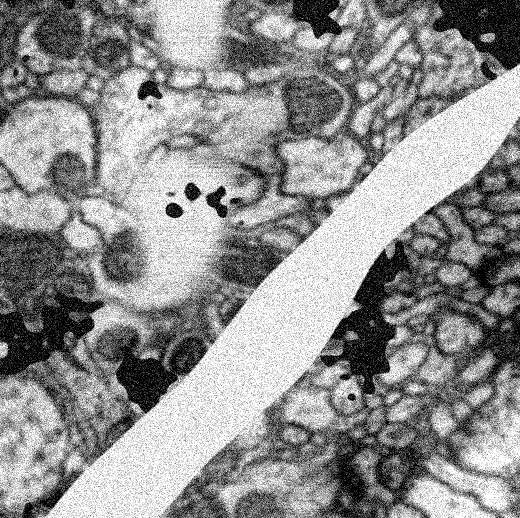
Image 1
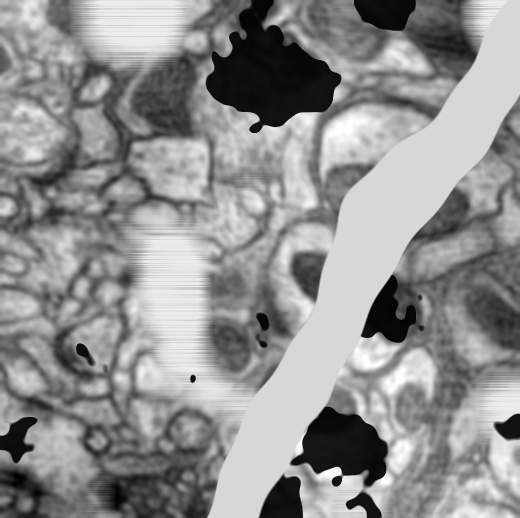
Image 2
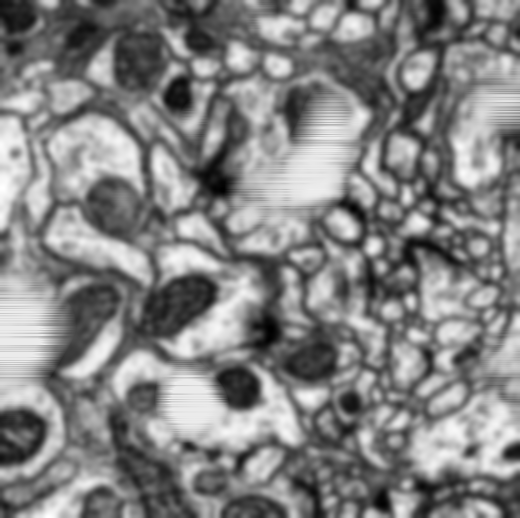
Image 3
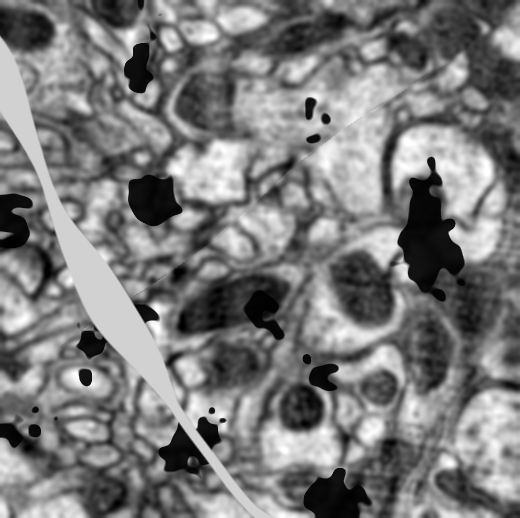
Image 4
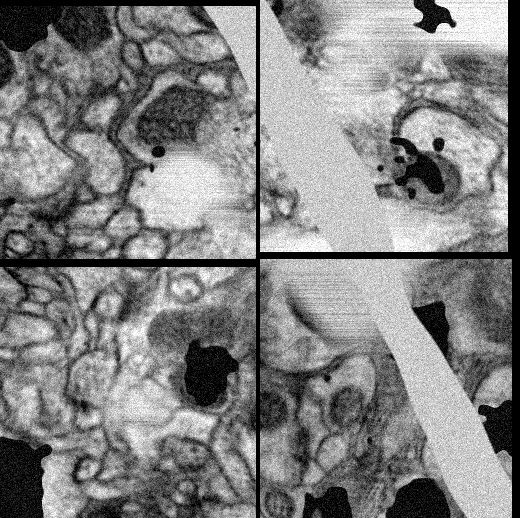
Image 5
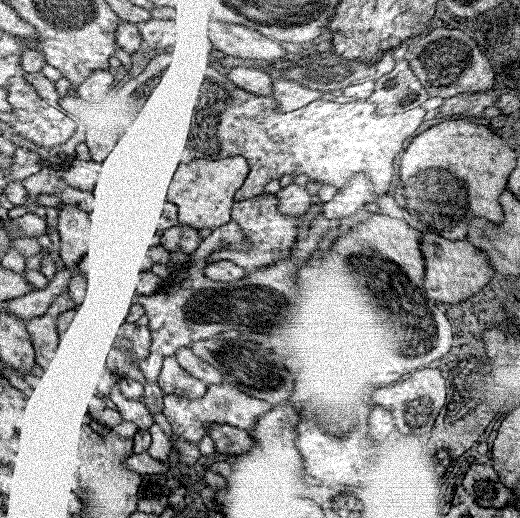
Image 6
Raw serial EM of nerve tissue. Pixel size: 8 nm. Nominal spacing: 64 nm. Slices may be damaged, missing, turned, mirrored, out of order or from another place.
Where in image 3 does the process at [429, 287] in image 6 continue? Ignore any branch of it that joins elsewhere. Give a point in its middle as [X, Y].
[69, 234]

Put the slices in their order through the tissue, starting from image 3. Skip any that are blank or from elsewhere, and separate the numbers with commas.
3, 2, 5, 6, 4, 1

